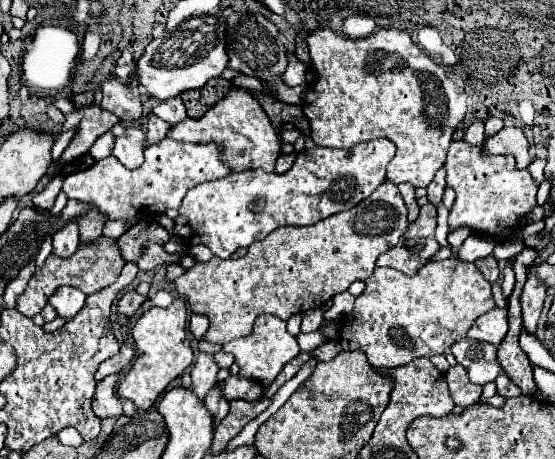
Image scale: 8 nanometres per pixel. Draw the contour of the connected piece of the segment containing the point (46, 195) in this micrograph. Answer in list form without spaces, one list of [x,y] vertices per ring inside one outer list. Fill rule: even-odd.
[[[53,176],[51,182],[49,182],[39,194],[35,194],[35,198],[33,198],[33,208],[39,208],[39,210],[43,210],[43,212],[49,212],[49,210],[53,208],[53,204],[55,204],[57,194],[61,192],[61,182],[63,182],[61,176]]]

